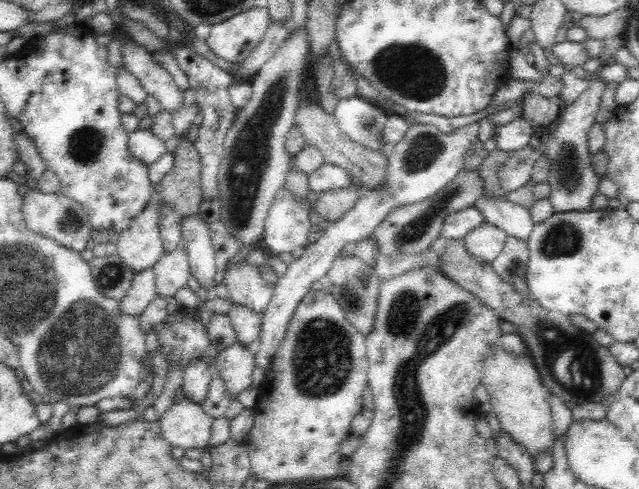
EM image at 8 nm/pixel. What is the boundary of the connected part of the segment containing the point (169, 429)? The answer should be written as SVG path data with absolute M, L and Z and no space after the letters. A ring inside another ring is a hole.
M176 400L159 417L162 437L171 445L184 449L198 447L209 449L208 440L212 416L200 404L190 400Z

